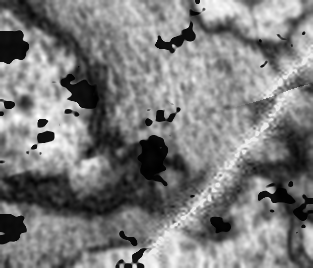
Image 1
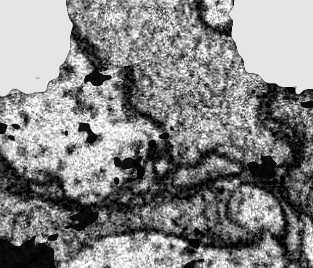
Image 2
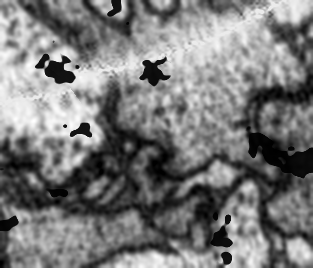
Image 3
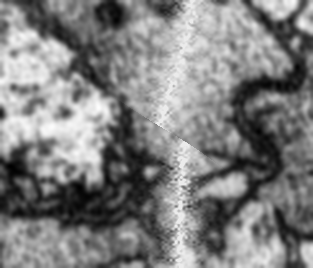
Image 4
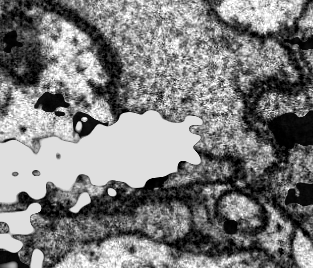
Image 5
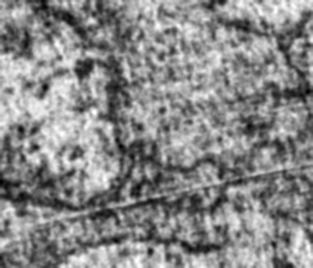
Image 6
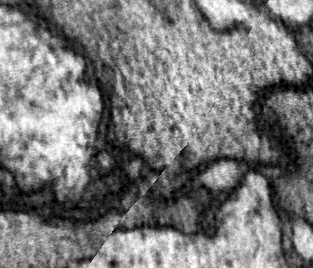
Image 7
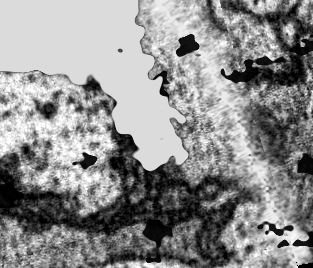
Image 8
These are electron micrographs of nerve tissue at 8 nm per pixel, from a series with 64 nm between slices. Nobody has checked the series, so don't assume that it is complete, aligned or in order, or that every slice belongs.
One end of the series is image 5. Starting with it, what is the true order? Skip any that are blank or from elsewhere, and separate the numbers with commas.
5, 2, 6, 8, 1, 7, 4, 3

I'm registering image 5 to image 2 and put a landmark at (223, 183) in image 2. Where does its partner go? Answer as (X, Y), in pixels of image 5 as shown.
(210, 186)

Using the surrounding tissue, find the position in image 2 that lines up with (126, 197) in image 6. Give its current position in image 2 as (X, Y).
(139, 194)

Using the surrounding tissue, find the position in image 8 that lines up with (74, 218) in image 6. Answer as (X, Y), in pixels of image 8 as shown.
(81, 236)

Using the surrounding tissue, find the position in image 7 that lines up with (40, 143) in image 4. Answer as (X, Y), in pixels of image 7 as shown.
(21, 138)

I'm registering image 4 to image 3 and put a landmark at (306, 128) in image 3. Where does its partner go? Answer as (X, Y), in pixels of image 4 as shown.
(295, 121)

